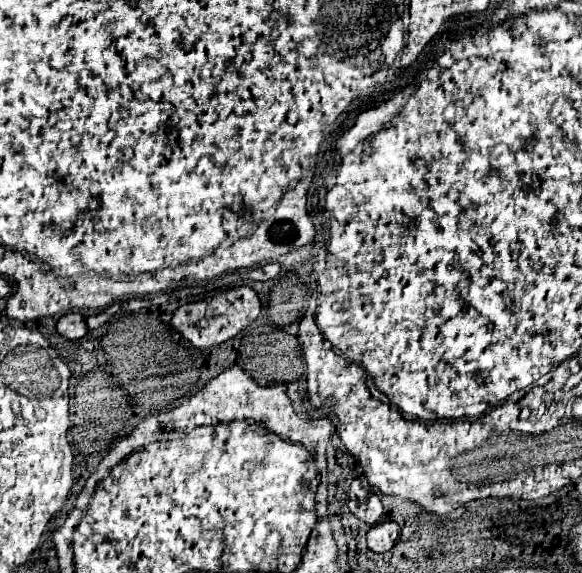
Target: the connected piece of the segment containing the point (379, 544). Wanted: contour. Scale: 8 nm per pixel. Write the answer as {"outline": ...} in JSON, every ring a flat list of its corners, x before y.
{"outline":[[383,522,383,524,373,526,367,532,367,546,373,552,387,552,387,550,391,550,397,544,399,536,401,536,399,524,395,524,395,522]]}

